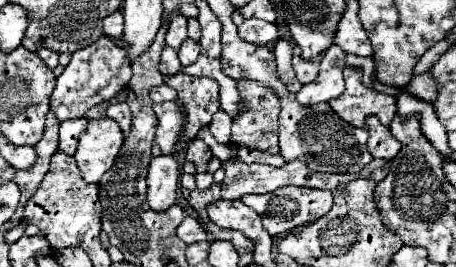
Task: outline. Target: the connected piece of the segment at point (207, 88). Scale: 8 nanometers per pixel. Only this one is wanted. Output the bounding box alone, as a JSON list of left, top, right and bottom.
[166,73,220,141]

